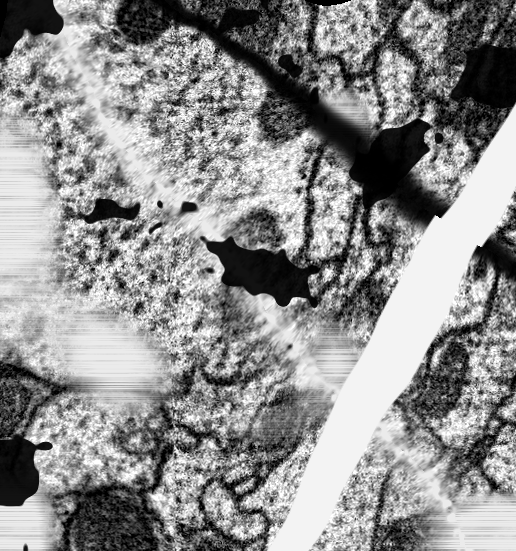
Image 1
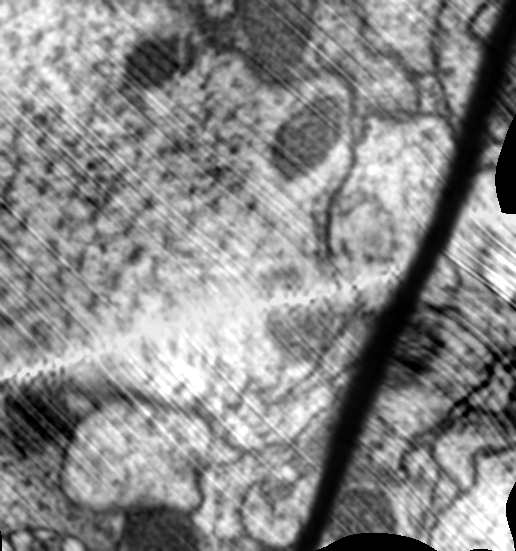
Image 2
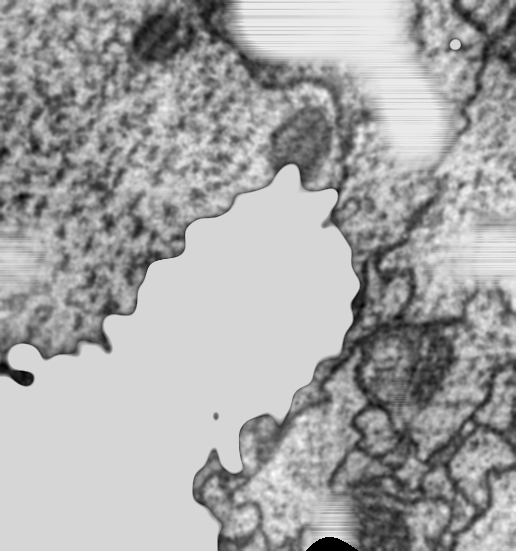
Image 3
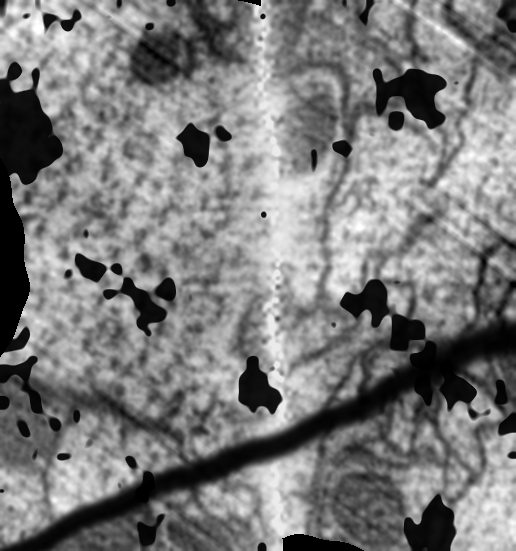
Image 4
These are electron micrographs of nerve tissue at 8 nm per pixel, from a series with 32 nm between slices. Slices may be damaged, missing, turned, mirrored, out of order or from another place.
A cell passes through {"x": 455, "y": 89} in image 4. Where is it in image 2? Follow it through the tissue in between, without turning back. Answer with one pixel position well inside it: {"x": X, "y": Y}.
{"x": 468, "y": 70}

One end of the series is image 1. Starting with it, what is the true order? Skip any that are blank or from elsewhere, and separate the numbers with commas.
1, 2, 3, 4

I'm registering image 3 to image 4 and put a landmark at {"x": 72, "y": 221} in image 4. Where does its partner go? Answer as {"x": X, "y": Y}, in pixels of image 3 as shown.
{"x": 70, "y": 196}

